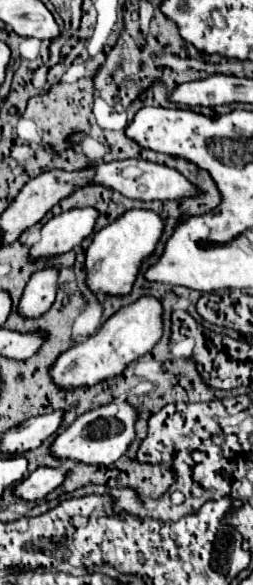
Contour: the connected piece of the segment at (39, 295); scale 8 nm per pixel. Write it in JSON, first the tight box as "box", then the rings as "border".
{"box":[18,267,58,319],"border":[[[48,267],[32,275],[28,281],[22,299],[18,303],[18,315],[24,319],[36,319],[44,315],[54,303],[58,287],[58,269]]]}

